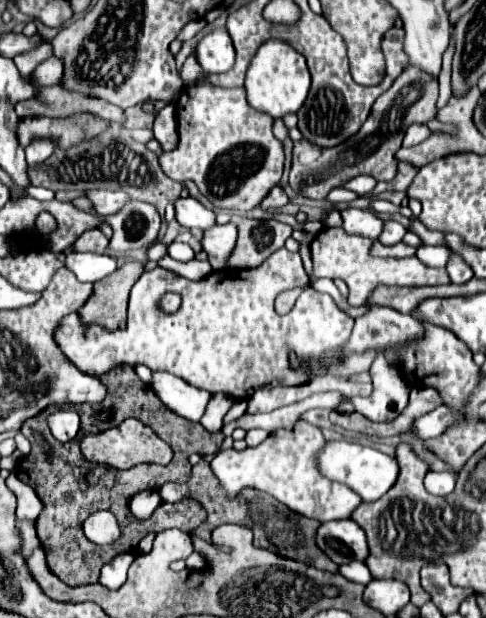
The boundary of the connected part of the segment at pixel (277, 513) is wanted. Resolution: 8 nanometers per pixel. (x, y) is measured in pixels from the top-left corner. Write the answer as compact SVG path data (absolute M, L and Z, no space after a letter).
M200 459L198 469L196 469L196 479L192 481L192 485L188 487L196 487L196 489L186 489L186 493L190 493L192 499L196 499L208 513L208 519L194 531L196 535L200 535L202 539L210 539L210 533L224 523L236 523L236 525L244 525L248 529L254 531L254 547L262 547L268 549L272 553L278 553L286 559L294 559L294 561L302 561L306 565L312 565L316 569L322 571L336 571L338 565L332 563L316 545L314 545L314 533L318 529L318 521L308 519L304 515L298 515L294 511L290 511L286 505L278 503L274 497L270 497L268 493L256 491L256 489L244 489L240 491L240 495L236 497L226 497L220 493L220 483L216 481L210 463Z

